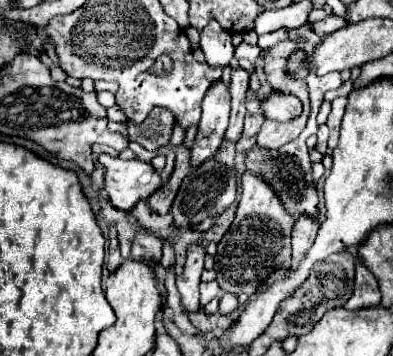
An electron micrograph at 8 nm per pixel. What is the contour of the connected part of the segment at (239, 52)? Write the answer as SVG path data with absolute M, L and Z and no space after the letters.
M242 42L235 47L234 56L239 59L249 60L254 64L259 58L261 48L258 45L252 46L245 42Z

